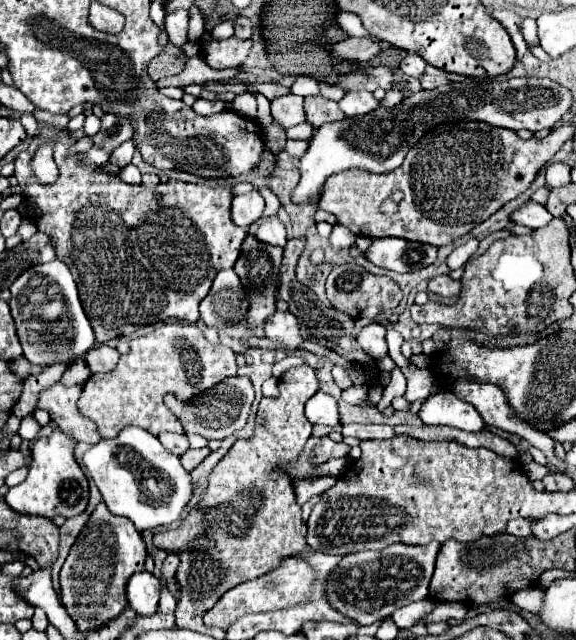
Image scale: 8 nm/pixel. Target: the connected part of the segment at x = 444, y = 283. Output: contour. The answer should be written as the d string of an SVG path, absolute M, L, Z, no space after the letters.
M439 275L429 281L429 293L435 293L439 297L453 297L459 295L461 283L453 281L449 275Z

